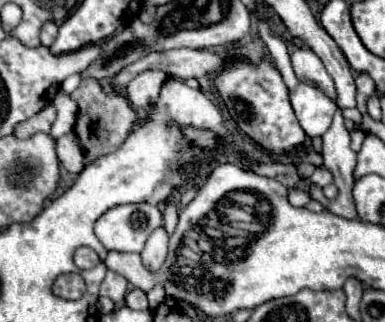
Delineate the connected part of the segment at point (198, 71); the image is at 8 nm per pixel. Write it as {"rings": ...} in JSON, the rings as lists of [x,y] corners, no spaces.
{"rings":[[[171,49],[171,51],[161,51],[161,53],[149,53],[143,59],[123,67],[117,75],[111,77],[107,91],[121,91],[127,87],[135,75],[149,71],[149,69],[159,69],[167,73],[169,77],[177,79],[189,79],[189,77],[205,77],[209,73],[217,73],[221,61],[225,55],[219,53],[209,53],[209,51],[195,51],[195,49]]]}

